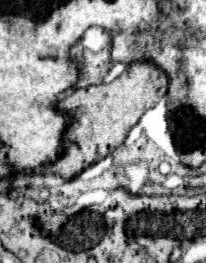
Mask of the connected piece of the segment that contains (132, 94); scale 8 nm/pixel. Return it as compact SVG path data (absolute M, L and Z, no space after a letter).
M136 62L130 64L122 72L122 76L118 76L110 84L96 84L88 88L70 90L64 98L60 98L58 106L72 114L72 126L64 134L62 158L46 166L46 170L60 172L62 176L76 176L92 162L98 162L108 156L118 144L122 144L128 130L140 120L140 116L164 98L166 88L168 78L158 66L154 66L152 62Z

